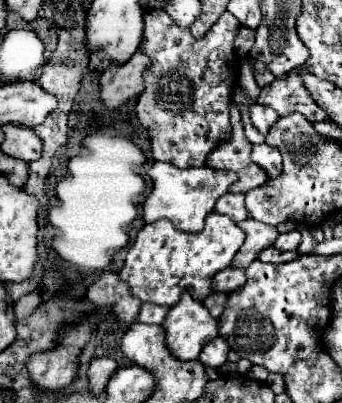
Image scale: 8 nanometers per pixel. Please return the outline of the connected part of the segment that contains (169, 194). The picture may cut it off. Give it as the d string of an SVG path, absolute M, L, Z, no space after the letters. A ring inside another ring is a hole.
M154 163L148 175L154 181L152 193L144 201L144 219L146 223L168 219L174 223L176 229L186 233L198 233L204 227L204 219L208 213L214 211L214 203L228 193L230 185L238 175L234 171L214 171L212 167L200 167L200 169L180 169L172 163Z

